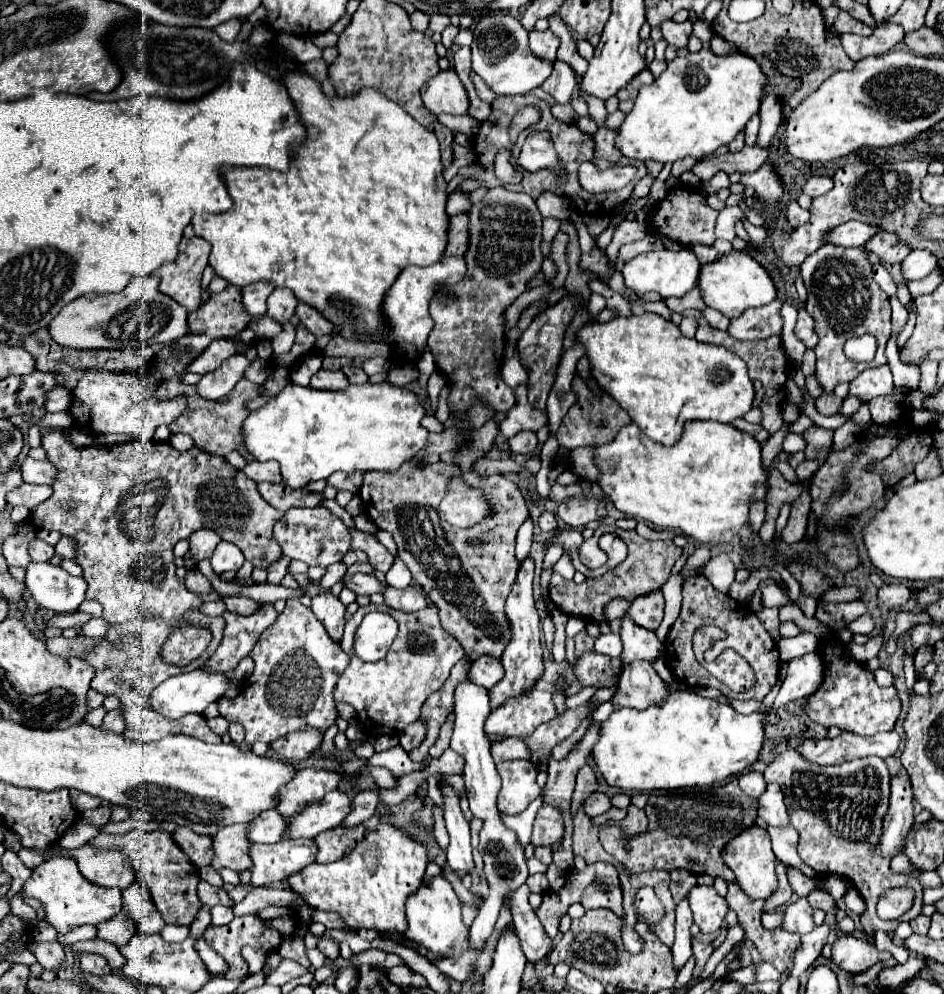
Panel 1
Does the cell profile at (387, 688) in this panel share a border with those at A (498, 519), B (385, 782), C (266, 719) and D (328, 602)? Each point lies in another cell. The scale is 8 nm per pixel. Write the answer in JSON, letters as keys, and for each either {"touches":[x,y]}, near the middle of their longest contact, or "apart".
{"A":{"touches":[445,629]},"B":"apart","C":{"touches":[342,673]},"D":{"touches":[343,631]}}

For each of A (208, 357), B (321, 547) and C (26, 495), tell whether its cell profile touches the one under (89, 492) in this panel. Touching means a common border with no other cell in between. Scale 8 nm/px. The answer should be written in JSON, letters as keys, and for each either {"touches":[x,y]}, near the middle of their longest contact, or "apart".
{"A":"apart","B":{"touches":[274,537]},"C":{"touches":[45,500]}}

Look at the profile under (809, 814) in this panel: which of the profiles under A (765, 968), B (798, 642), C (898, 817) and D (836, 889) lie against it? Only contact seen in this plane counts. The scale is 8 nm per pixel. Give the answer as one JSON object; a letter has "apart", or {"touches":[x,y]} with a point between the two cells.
{"A":"apart","B":"apart","C":{"touches":[883,820]},"D":{"touches":[840,876]}}

